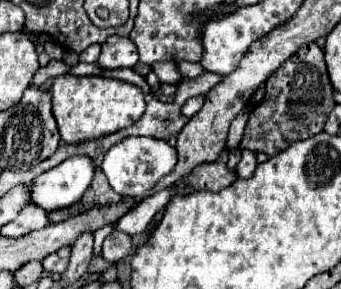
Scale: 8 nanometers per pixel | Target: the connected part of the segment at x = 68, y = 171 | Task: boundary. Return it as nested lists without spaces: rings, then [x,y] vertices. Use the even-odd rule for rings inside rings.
[[[86,154],[72,156],[32,180],[32,204],[56,210],[76,204],[94,180],[96,166]]]

